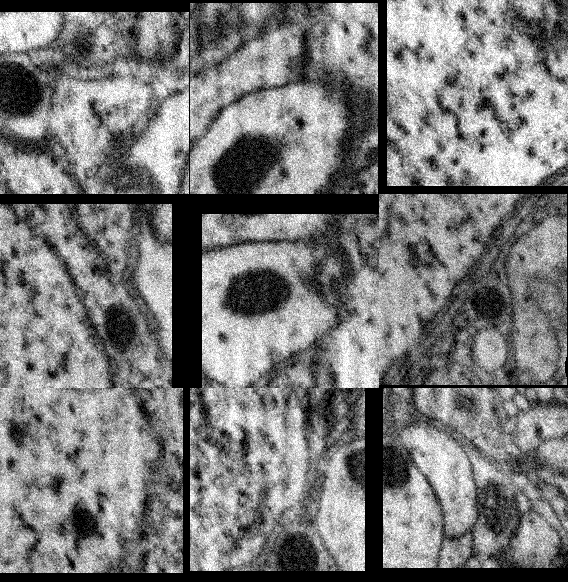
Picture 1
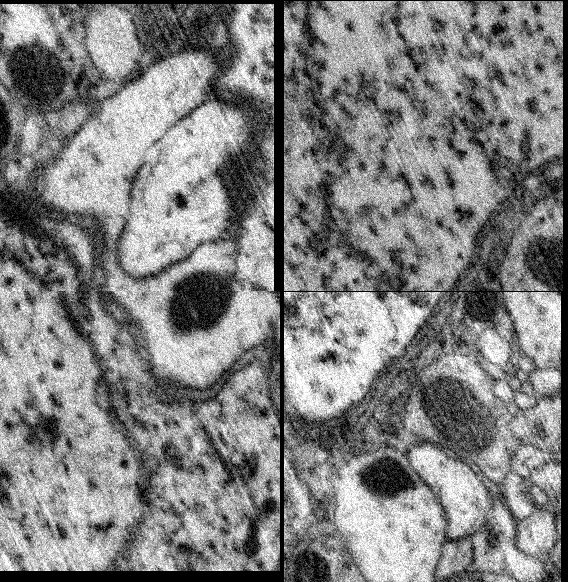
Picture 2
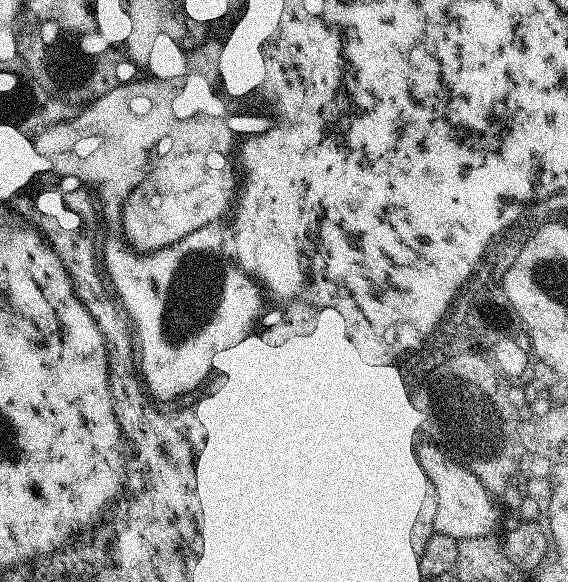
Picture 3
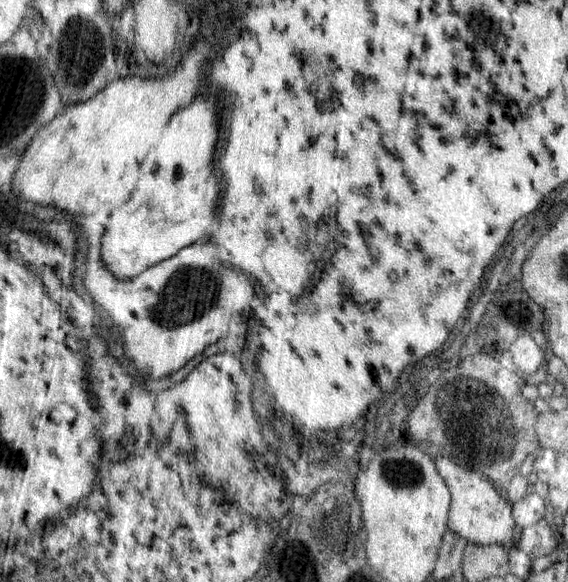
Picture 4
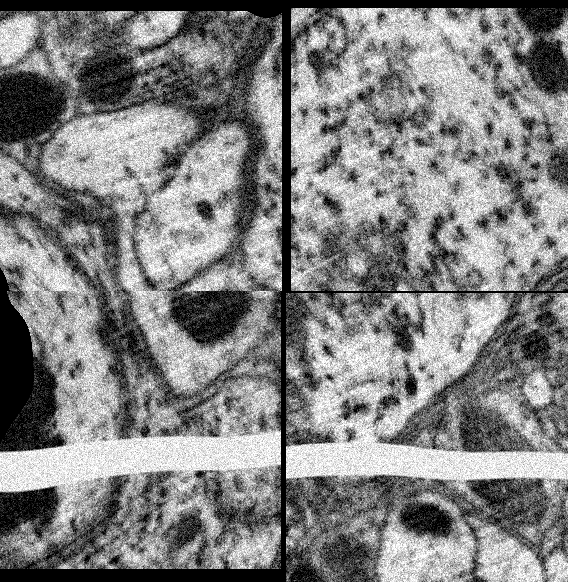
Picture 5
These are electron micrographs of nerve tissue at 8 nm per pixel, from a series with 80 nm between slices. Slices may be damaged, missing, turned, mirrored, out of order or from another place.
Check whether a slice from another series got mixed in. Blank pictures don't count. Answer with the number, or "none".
none

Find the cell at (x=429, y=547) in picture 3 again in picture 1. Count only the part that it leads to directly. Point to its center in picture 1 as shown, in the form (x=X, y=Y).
(x=454, y=551)

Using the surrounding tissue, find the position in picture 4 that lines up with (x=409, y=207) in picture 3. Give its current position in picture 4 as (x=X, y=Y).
(x=429, y=191)

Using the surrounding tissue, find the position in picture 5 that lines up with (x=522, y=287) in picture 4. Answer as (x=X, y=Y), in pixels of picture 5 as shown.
(x=544, y=317)

